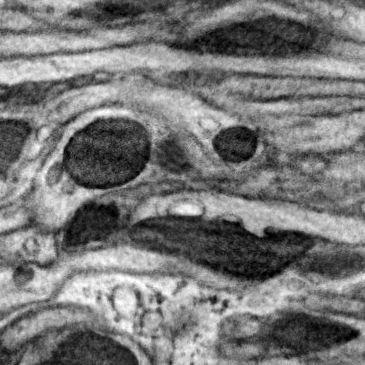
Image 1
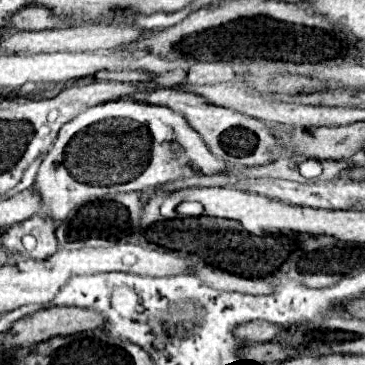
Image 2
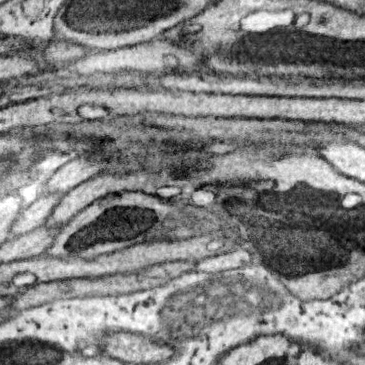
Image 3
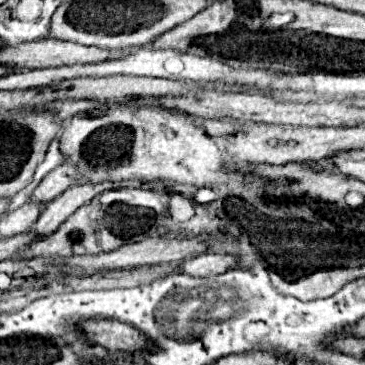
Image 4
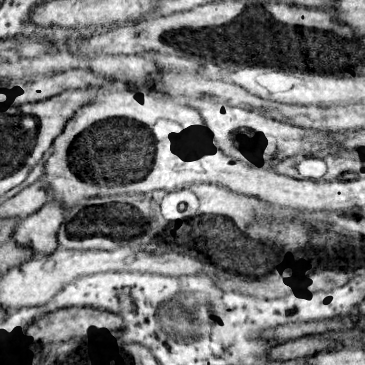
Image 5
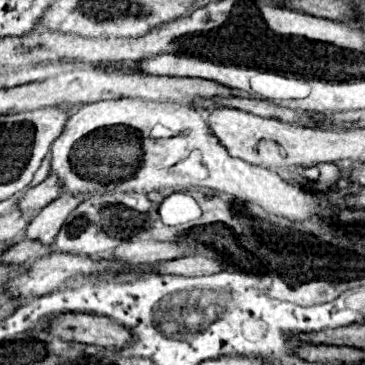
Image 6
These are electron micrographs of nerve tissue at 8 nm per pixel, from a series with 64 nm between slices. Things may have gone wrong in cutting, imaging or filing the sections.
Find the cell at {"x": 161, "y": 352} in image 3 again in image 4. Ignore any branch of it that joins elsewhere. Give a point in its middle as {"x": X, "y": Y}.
{"x": 116, "y": 336}

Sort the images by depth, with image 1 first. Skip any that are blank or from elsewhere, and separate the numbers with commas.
1, 2, 5, 6, 4, 3

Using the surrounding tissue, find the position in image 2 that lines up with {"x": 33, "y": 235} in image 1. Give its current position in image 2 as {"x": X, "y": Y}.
{"x": 31, "y": 229}

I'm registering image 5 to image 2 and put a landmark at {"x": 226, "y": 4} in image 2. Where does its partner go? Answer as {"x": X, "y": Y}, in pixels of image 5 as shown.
{"x": 230, "y": 7}

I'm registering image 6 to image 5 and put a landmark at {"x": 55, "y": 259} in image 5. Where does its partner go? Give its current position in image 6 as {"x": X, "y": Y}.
{"x": 55, "y": 258}

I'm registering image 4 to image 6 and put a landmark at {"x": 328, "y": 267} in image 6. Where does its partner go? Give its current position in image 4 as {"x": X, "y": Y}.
{"x": 334, "y": 258}

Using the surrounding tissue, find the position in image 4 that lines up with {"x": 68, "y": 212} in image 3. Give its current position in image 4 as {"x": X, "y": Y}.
{"x": 67, "y": 209}

